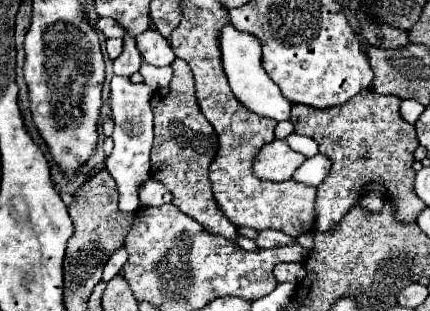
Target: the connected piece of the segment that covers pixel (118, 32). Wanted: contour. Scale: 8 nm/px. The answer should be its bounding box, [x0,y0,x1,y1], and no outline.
[96,18,124,38]

